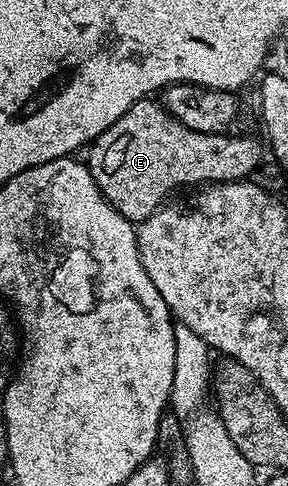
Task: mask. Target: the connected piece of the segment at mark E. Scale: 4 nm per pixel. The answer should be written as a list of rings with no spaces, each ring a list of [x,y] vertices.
[[[148,98],[145,100],[139,100],[133,106],[129,106],[129,110],[125,110],[125,114],[121,114],[121,118],[117,118],[117,122],[113,122],[113,126],[109,126],[109,130],[105,130],[95,140],[92,140],[89,145],[89,151],[91,153],[85,156],[85,163],[87,168],[93,174],[93,178],[97,182],[97,186],[101,190],[101,194],[105,194],[105,198],[112,206],[121,213],[126,220],[132,222],[141,222],[145,218],[149,218],[155,213],[156,210],[163,207],[165,201],[168,199],[167,196],[170,192],[178,190],[182,184],[191,184],[187,186],[202,186],[204,184],[224,184],[227,180],[246,180],[252,175],[251,171],[258,166],[263,160],[263,150],[265,154],[265,148],[262,144],[258,144],[251,136],[231,136],[232,134],[220,134],[214,136],[213,134],[201,134],[197,130],[189,130],[179,121],[175,116],[172,116],[166,108],[163,107],[162,103],[158,99]]]

